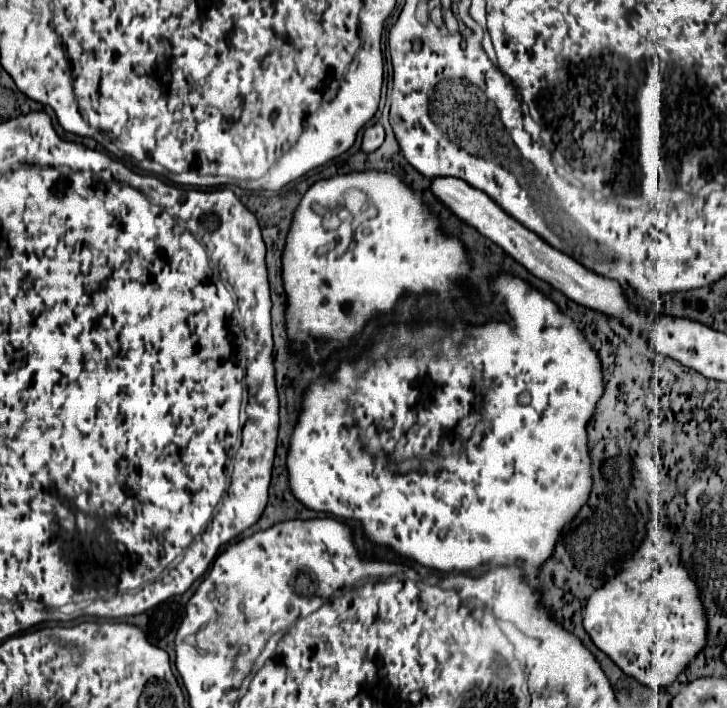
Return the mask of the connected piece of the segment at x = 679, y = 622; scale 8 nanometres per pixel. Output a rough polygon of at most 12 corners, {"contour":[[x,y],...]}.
{"contour":[[660,511],[584,629],[626,675],[670,685],[706,617]]}

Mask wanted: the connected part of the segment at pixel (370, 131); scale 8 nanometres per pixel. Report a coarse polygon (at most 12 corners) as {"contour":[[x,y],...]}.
{"contour":[[380,123],[364,129],[362,151],[372,153],[384,141]]}

